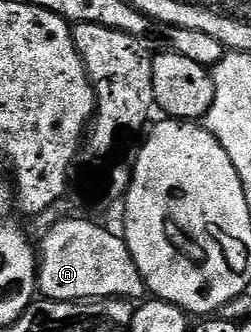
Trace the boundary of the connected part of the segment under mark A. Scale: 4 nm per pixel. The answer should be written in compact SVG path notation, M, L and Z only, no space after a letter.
M69 217L66 221L57 221L45 233L41 245L39 241L39 264L37 266L37 288L40 296L46 301L107 301L110 299L120 299L130 303L137 303L146 296L145 280L139 271L139 267L135 263L135 259L129 250L128 240L124 236L121 237L117 233L112 233L109 229L104 229L101 225L96 225L93 221L84 221L81 217Z

